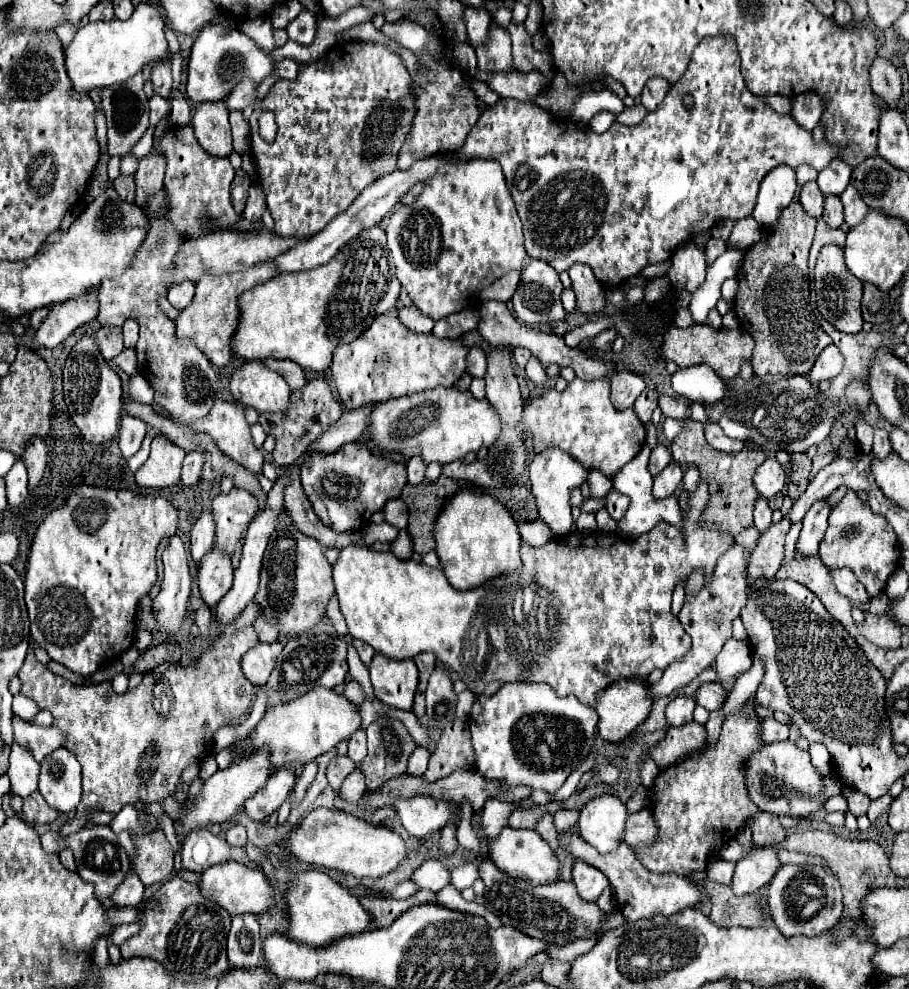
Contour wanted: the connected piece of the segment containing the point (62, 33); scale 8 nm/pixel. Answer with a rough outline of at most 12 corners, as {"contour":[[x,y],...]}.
{"contour":[[69,20],[57,26],[61,44],[67,46],[73,42],[77,26]]}

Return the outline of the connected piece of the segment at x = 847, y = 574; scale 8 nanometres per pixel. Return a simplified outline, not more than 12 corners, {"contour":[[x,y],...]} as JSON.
{"contour":[[849,568],[829,570],[837,592],[865,602],[865,586]]}

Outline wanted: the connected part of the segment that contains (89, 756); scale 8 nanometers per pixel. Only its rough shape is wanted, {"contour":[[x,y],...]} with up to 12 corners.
{"contour":[[227,624],[137,690],[75,686],[29,650],[23,694],[83,766],[77,816],[161,802],[255,696]]}

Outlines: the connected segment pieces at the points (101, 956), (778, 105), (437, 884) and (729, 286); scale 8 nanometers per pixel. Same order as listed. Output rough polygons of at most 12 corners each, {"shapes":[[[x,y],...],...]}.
{"shapes":[[[107,936],[97,940],[93,960],[99,966],[109,962]],[[769,96],[765,102],[779,114],[791,112],[789,96]],[[427,860],[411,874],[419,890],[439,892],[451,882],[451,870]],[[737,278],[725,280],[721,286],[729,310],[733,310],[733,300],[739,288]]]}

